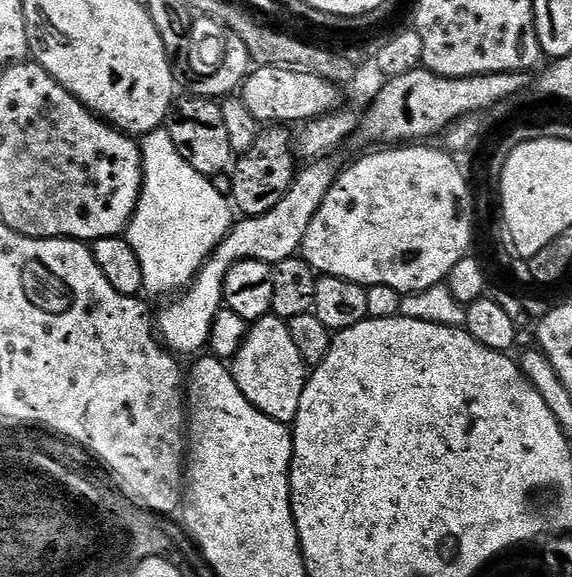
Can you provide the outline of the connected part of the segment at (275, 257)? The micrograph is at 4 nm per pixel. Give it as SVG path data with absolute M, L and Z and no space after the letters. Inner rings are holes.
M322 158L306 163L298 171L297 179L294 180L291 190L287 190L279 206L267 210L267 214L238 219L223 238L221 245L205 259L205 265L198 270L197 277L174 299L178 300L167 305L161 313L156 313L156 331L161 343L170 352L182 357L192 357L208 349L215 314L219 314L225 299L225 275L227 270L231 270L231 266L244 260L258 260L274 265L300 253L303 238L307 238L307 226L311 226L311 218L319 214L319 206L323 206L327 190L331 190L338 178L339 168L333 162L332 159Z

